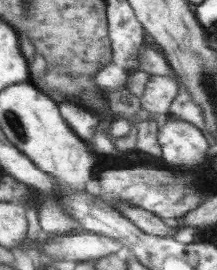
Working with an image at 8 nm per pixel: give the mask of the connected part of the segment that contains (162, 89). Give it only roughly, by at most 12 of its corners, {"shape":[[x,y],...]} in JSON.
{"shape":[[150,74],[139,97],[151,115],[168,115],[178,93],[172,74]]}

